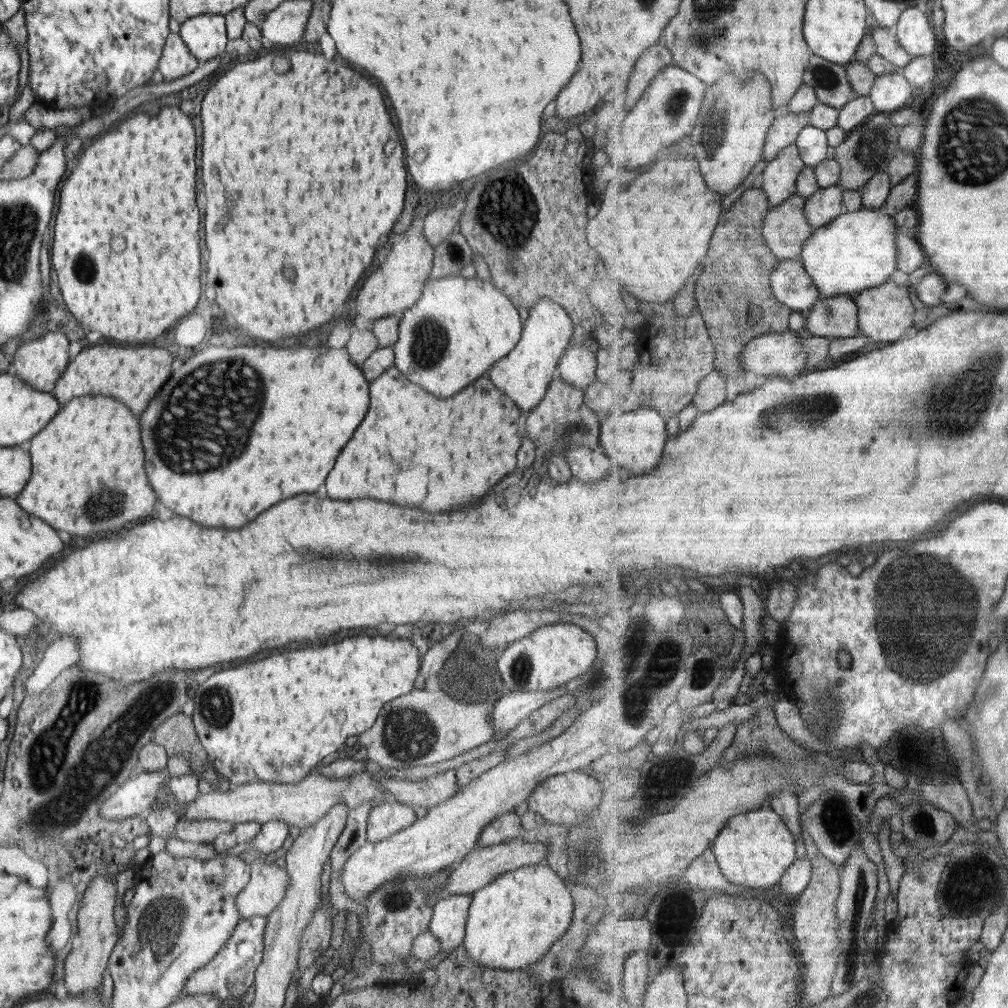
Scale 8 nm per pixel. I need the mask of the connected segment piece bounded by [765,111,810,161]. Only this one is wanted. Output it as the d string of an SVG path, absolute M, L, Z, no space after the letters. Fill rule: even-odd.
M782 112L771 128L765 148L765 160L776 160L787 147L798 142L801 130L807 127L810 113Z

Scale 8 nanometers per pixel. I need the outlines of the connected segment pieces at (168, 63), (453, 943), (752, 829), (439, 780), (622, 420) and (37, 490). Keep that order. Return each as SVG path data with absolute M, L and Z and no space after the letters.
M169 34L164 43L164 51L158 62L158 70L163 74L166 82L182 78L196 70L199 60L194 57L180 34Z
M473 893L446 895L433 906L429 931L441 942L441 951L452 952L463 944Z
M771 807L752 810L732 818L712 849L719 862L722 862L723 873L732 882L752 888L780 886L784 875L800 858L797 836L786 819Z
M449 769L422 780L384 780L384 786L398 803L414 809L423 807L428 811L458 792L456 773L456 769Z
M618 406L608 409L599 421L599 446L614 464L622 463L626 473L646 474L652 472L666 454L670 440L668 434L668 417L659 410L643 408L633 411L621 411Z
M108 396L73 398L30 441L31 475L26 486L15 496L22 510L48 522L56 530L72 534L124 532L150 518L156 506L156 494L144 472L144 450L140 442L138 418L126 405Z

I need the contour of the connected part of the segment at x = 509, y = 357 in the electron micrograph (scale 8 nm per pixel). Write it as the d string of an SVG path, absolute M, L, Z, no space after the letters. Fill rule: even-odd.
M544 297L530 310L516 346L488 370L491 381L522 411L529 412L544 398L549 382L556 377L562 352L569 345L574 324L557 298Z

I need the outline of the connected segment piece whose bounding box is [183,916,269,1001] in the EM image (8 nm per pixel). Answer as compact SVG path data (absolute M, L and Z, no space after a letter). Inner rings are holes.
M257 916L249 919L241 919L239 925L234 929L230 940L223 949L208 964L199 968L192 974L184 985L184 995L209 994L226 1001L231 997L242 996L255 984L257 966L260 966L265 949L265 930L268 917Z

